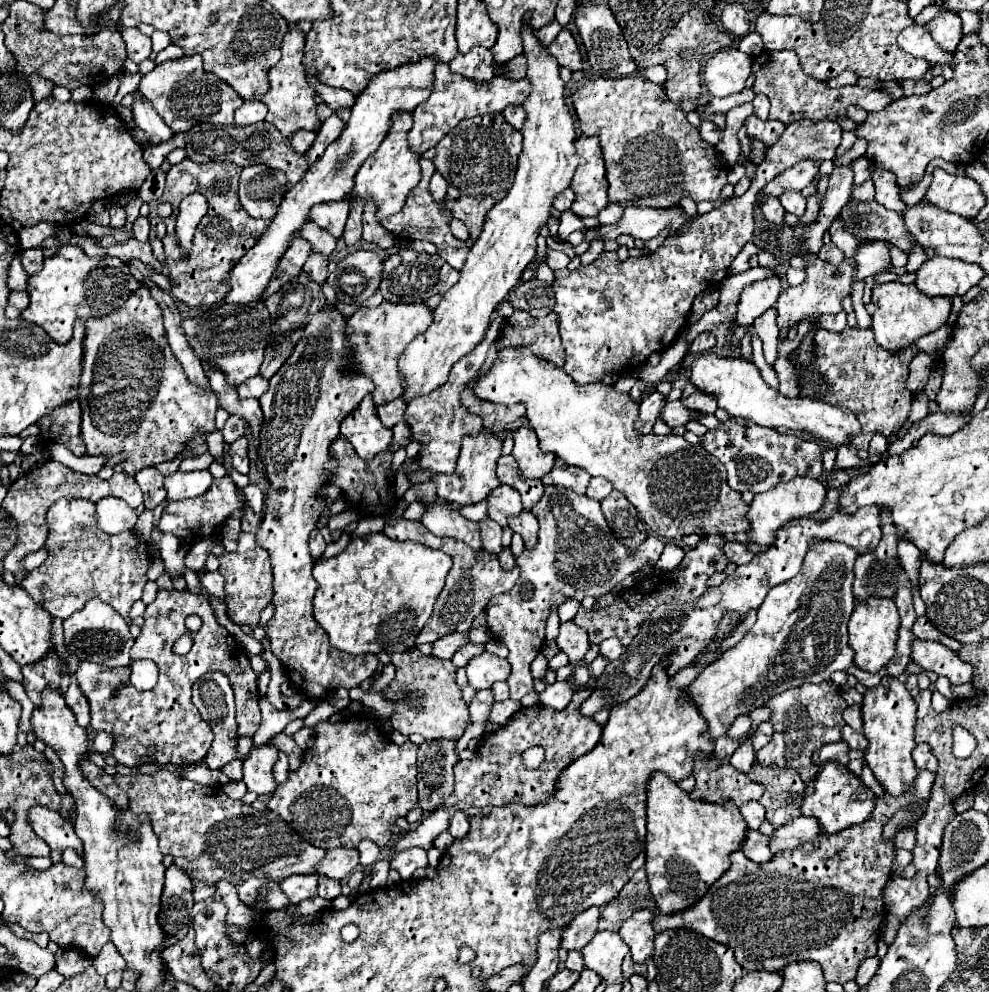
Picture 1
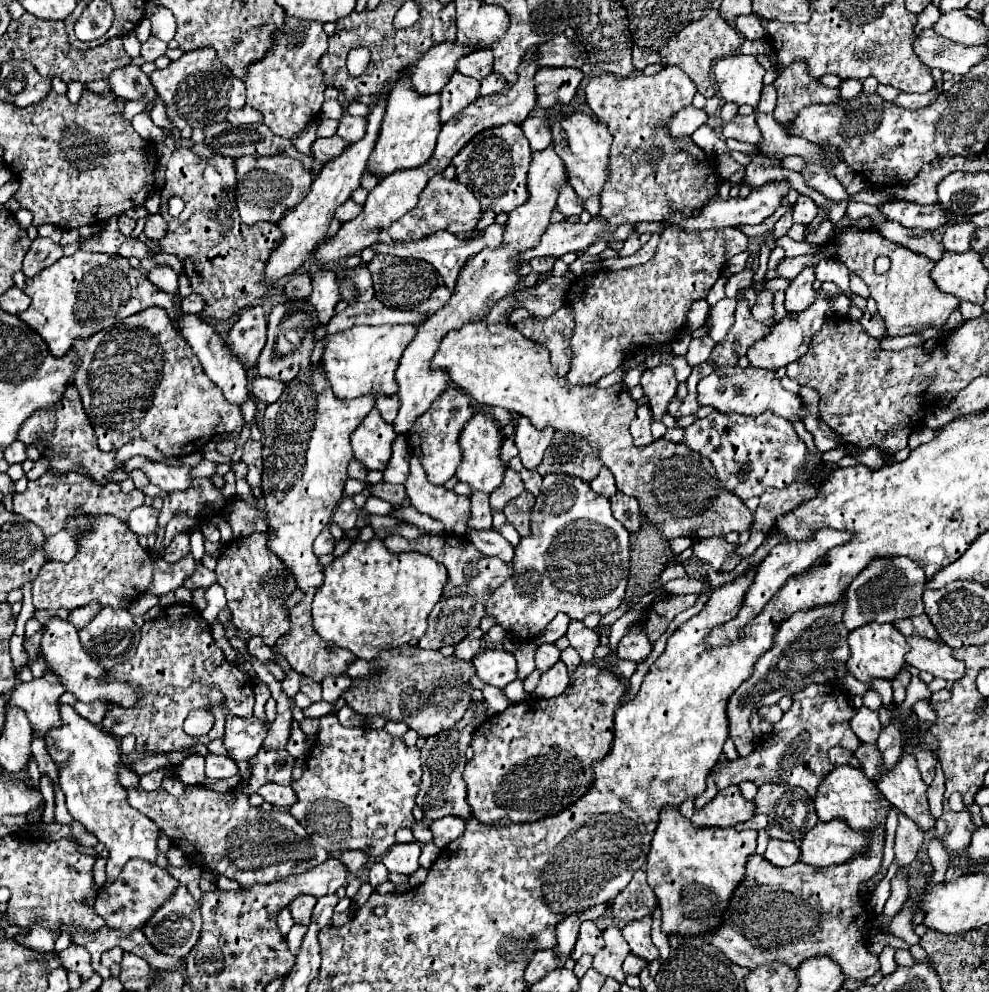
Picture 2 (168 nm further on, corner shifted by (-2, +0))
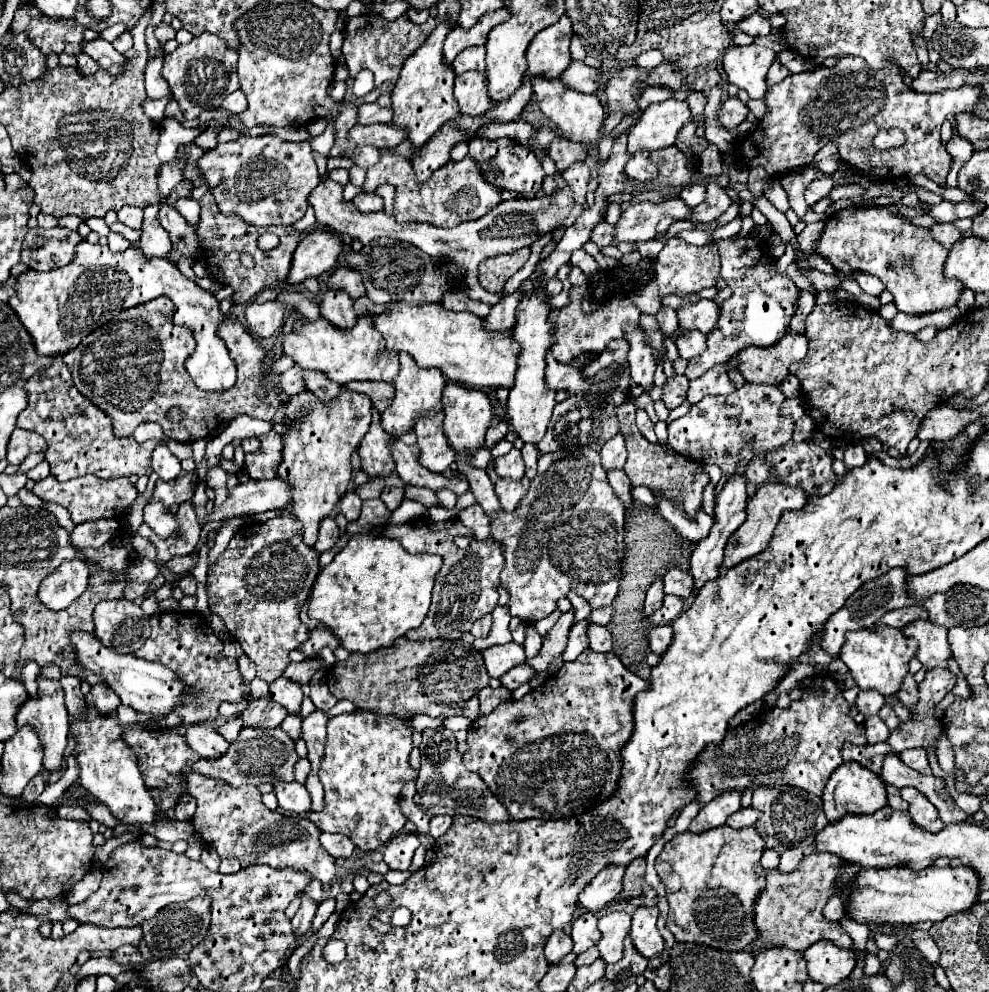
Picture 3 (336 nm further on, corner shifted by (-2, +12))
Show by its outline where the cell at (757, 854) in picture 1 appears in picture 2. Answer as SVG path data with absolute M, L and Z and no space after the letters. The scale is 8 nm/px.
M784 840L768 842L764 858L770 860L774 866L790 866L798 860L798 846L794 842L784 842Z

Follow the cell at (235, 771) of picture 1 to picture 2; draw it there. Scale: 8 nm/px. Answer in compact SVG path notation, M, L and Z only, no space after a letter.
M206 756L206 776L208 778L230 778L238 774L238 766L228 756Z

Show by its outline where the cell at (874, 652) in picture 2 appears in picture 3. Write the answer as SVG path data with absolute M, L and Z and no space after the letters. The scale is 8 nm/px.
M878 628L876 632L858 630L846 634L846 644L842 646L840 660L848 666L850 676L860 686L860 690L876 690L882 696L892 696L900 690L908 674L908 664L916 656L916 650L918 650L916 640L902 636L902 630L896 628Z

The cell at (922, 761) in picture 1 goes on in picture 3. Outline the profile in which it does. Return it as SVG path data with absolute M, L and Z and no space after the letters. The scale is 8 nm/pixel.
M922 748L904 750L904 752L900 752L900 758L908 768L912 768L920 774L930 774L930 764L928 764L928 758L926 758L926 750L922 750Z

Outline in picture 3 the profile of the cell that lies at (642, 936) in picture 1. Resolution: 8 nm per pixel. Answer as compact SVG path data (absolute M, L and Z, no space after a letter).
M640 906L632 914L630 936L632 936L632 942L634 942L636 950L644 958L658 956L664 950L664 938L660 936L660 932L656 928L658 916L660 916L660 910L658 908L648 908L648 906Z

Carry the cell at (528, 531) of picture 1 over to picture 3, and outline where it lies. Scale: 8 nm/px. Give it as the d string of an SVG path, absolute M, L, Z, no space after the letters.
M524 476L522 480L510 480L510 478L500 478L494 484L494 492L502 504L502 510L514 512L522 496L526 496L526 488L530 486L530 480Z

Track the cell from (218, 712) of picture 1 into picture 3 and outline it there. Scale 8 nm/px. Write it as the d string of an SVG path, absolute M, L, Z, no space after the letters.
M270 698L250 700L248 708L240 714L244 726L252 726L252 728L276 728L282 724L286 716L288 716L286 708L272 702Z

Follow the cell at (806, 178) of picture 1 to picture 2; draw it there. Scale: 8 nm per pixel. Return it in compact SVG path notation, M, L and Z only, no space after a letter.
M776 180L776 182L766 182L758 188L754 188L746 198L730 198L730 200L722 200L716 198L710 204L706 204L698 216L682 216L680 212L676 212L674 216L670 216L666 222L670 224L682 224L682 228L686 230L706 230L706 228L724 228L724 226L738 226L738 224L760 224L764 218L772 216L774 210L780 206L780 200L784 196L788 196L790 192L790 184L788 180Z

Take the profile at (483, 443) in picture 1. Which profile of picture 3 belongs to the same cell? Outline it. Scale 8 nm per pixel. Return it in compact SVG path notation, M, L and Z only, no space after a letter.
M448 382L442 392L442 404L444 404L444 434L448 438L448 444L460 452L460 450L478 450L484 444L484 434L492 420L492 406L488 396L482 390L468 388L462 384Z

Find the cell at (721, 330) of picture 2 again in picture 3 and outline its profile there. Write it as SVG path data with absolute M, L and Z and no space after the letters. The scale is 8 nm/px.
M698 300L696 304L686 304L676 310L680 330L700 330L710 332L720 318L720 310L712 300Z

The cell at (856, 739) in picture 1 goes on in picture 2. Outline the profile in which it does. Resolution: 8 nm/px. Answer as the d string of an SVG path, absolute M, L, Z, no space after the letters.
M860 744L856 748L854 756L858 756L858 760L870 780L878 780L878 776L884 772L884 770L880 770L880 752L874 744Z

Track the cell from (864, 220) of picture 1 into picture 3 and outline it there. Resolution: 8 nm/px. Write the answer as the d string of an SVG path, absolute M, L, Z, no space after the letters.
M936 224L930 228L930 232L932 232L934 240L938 240L946 248L952 248L956 242L960 242L964 238L962 232L954 224Z

